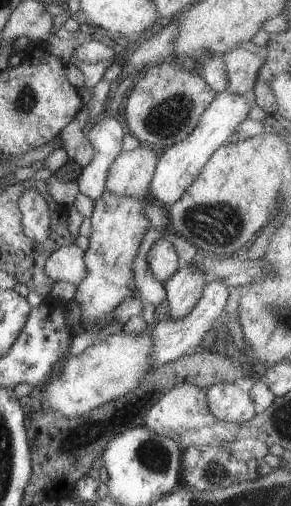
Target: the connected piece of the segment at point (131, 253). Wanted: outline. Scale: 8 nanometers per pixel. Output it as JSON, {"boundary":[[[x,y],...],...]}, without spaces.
{"boundary":[[[106,191],[94,202],[91,214],[89,248],[84,253],[85,279],[77,286],[76,300],[81,307],[81,326],[95,324],[117,310],[125,298],[136,295],[133,262],[143,236],[150,228],[145,214],[145,199],[117,196]]]}

